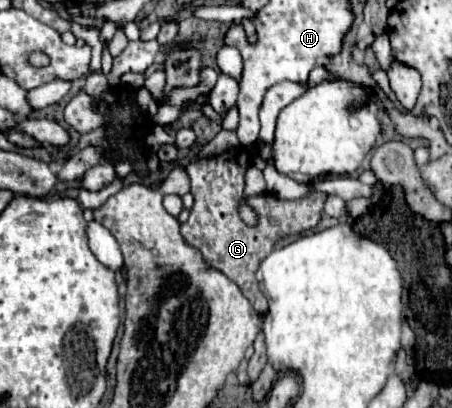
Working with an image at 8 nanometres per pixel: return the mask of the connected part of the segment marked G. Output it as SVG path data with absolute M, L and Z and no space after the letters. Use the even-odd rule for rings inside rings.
M245 148L227 150L219 156L197 160L195 164L189 164L185 170L191 180L191 194L195 198L195 204L191 208L189 220L183 224L183 236L191 246L197 246L207 260L209 266L221 270L225 276L229 276L233 282L237 282L243 290L243 294L251 300L253 308L259 314L267 312L267 300L263 292L259 290L259 282L255 280L255 272L261 264L261 260L273 250L277 240L289 234L301 234L305 230L311 230L319 224L323 214L323 204L327 200L327 194L313 192L311 196L305 196L301 200L279 200L273 194L259 194L259 196L245 196L245 170L251 166L251 154ZM247 202L255 214L257 224L247 226L239 216L239 204Z

